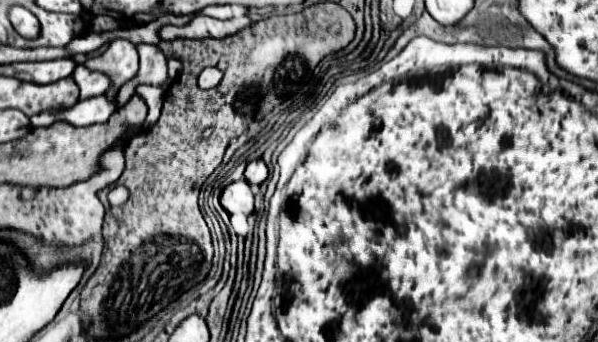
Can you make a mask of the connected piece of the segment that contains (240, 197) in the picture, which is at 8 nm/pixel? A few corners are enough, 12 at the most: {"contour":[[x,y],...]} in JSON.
{"contour":[[247,180],[231,182],[221,192],[229,212],[251,214],[253,192]]}

